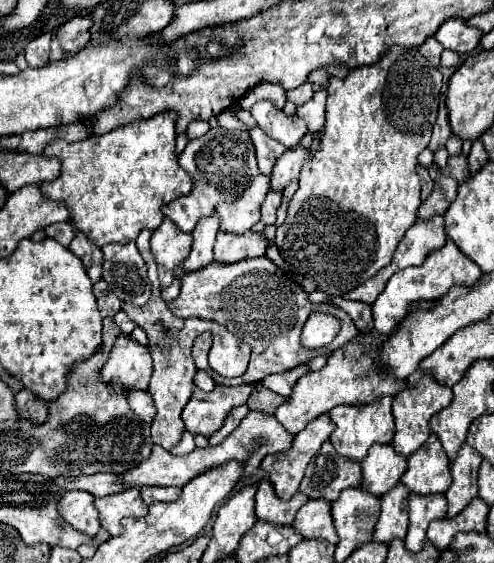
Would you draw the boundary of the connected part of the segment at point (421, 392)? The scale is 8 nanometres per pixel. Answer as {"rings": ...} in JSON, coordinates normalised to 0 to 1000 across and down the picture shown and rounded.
{"rings":[[[838,659],[826,673],[822,673],[822,687],[818,694],[810,694],[798,709],[794,709],[794,737],[802,748],[802,769],[794,780],[794,794],[802,805],[826,812],[834,808],[866,776],[870,776],[870,758],[866,748],[879,734],[887,734],[891,726],[907,723],[915,712],[915,691],[899,687],[891,680],[883,680],[866,663],[858,659]]]}

